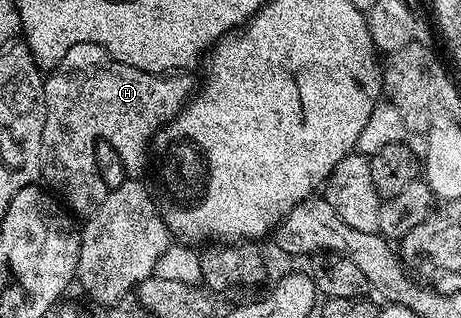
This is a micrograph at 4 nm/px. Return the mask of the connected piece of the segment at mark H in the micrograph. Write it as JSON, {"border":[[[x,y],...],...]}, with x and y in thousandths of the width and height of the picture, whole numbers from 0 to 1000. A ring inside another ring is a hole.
{"border":[[[163,138],[117,208],[98,245],[95,264],[95,390],[102,393],[102,440],[137,447],[145,421],[163,415],[167,384],[210,390],[210,409],[230,418],[226,443],[236,447],[267,506],[273,557],[299,563],[319,509],[319,465],[347,403],[375,381],[412,318],[427,277],[427,252],[412,223],[369,223],[364,233],[323,233],[280,201],[249,189],[219,142]]]}

